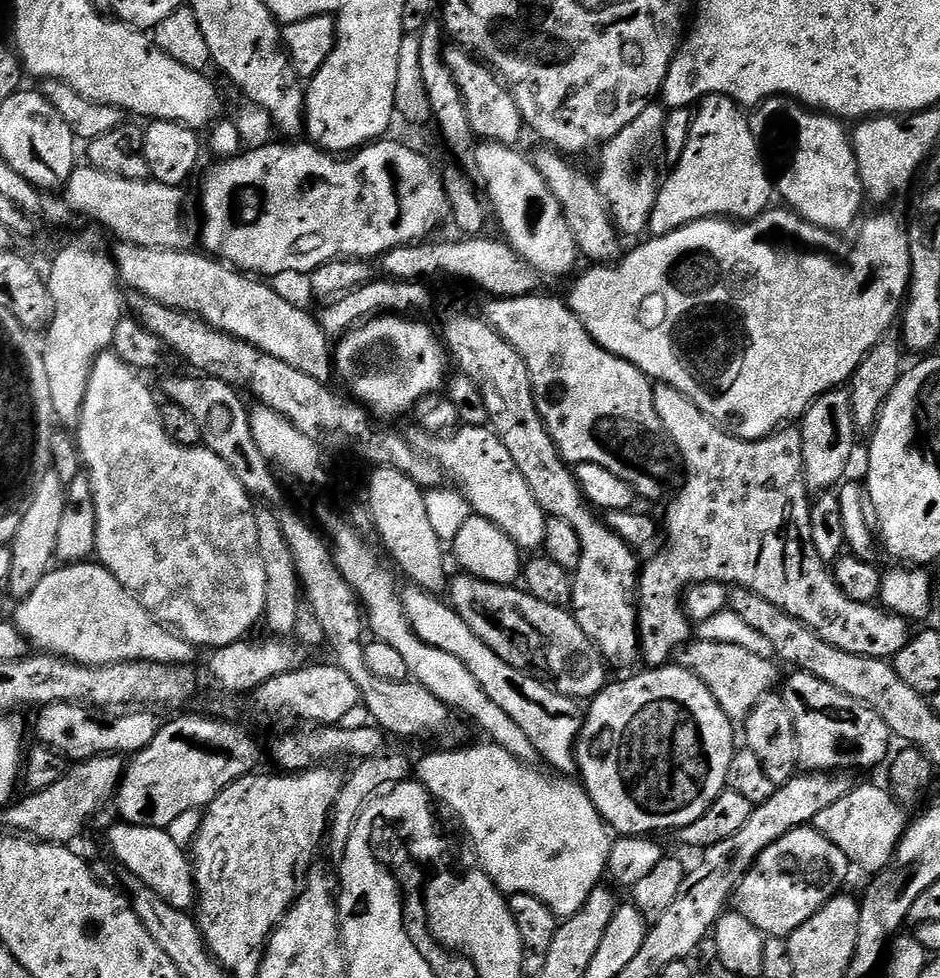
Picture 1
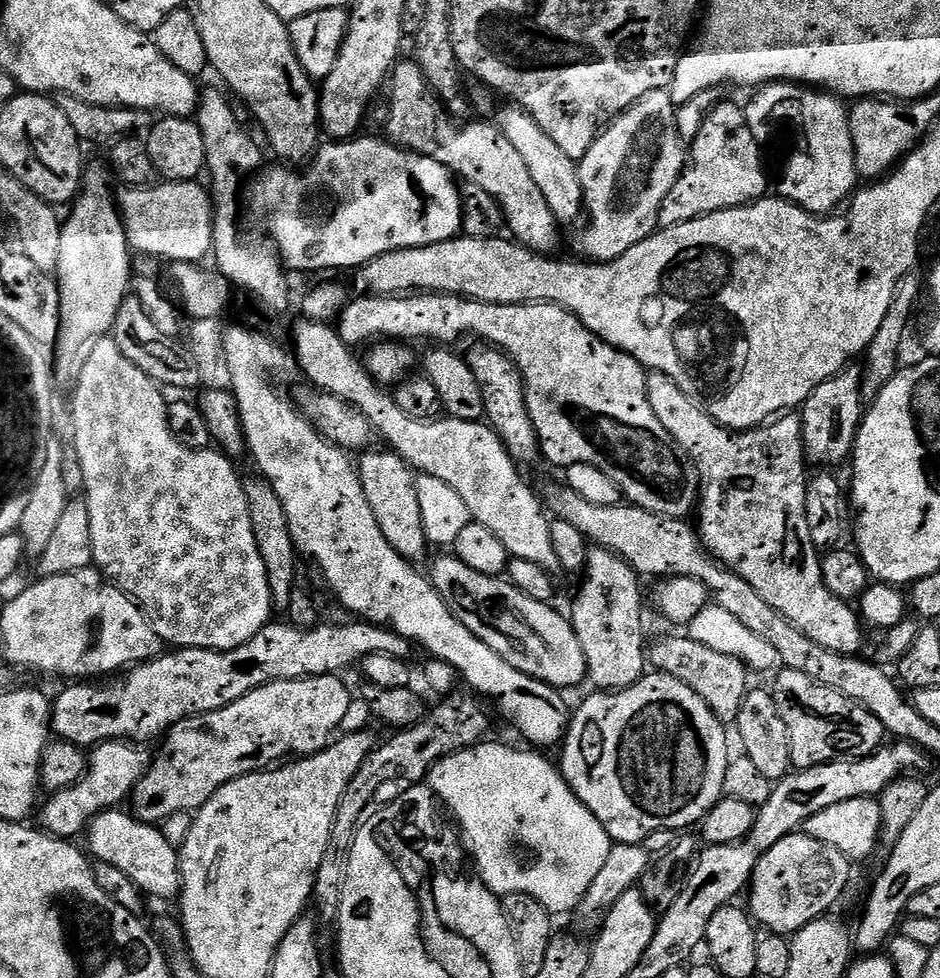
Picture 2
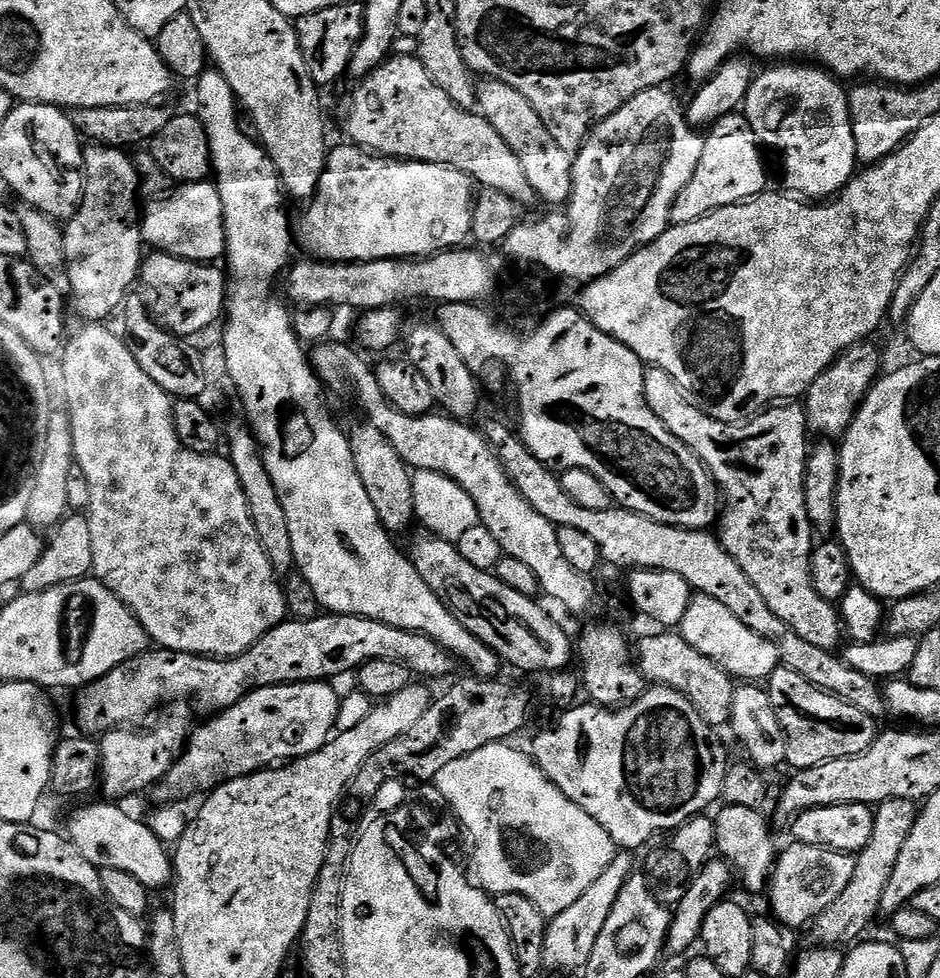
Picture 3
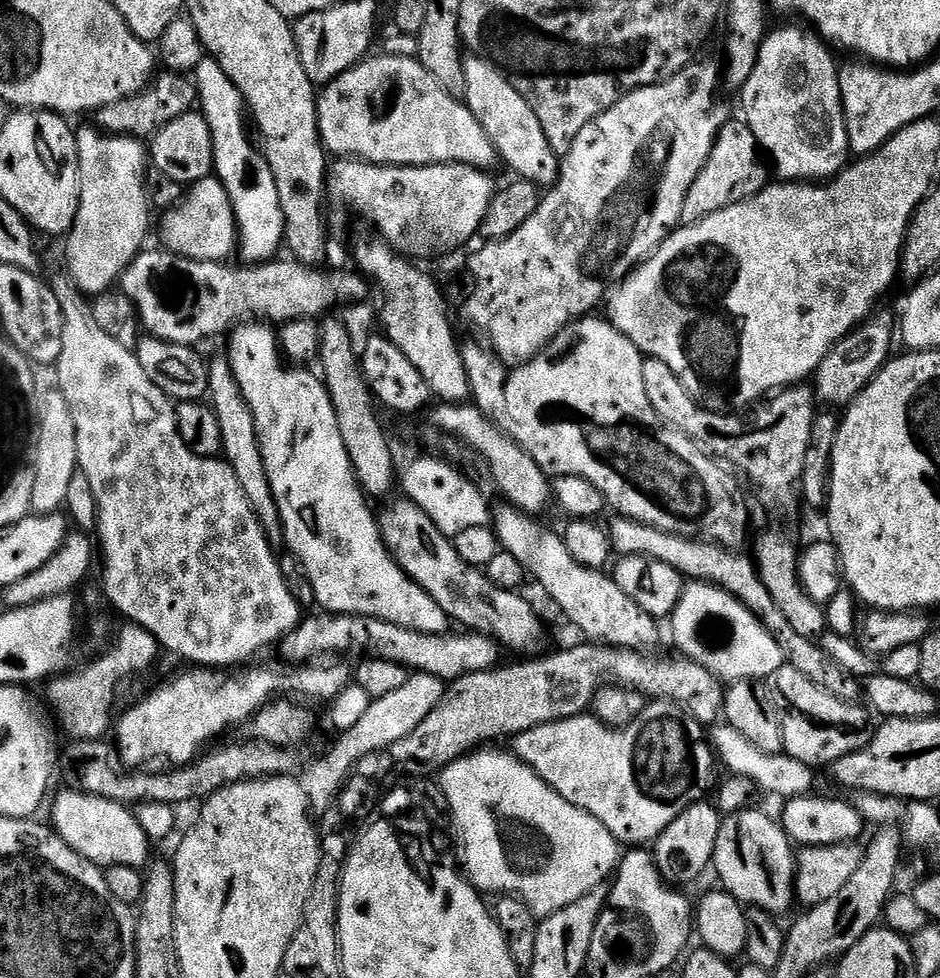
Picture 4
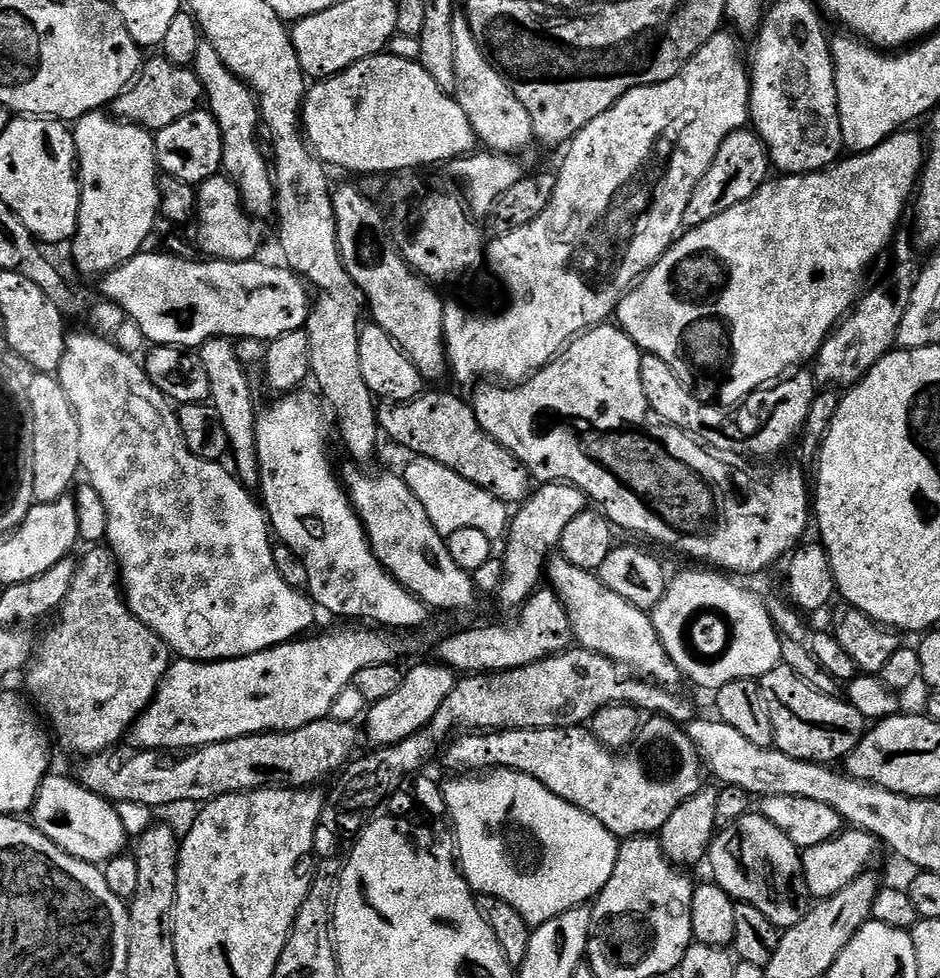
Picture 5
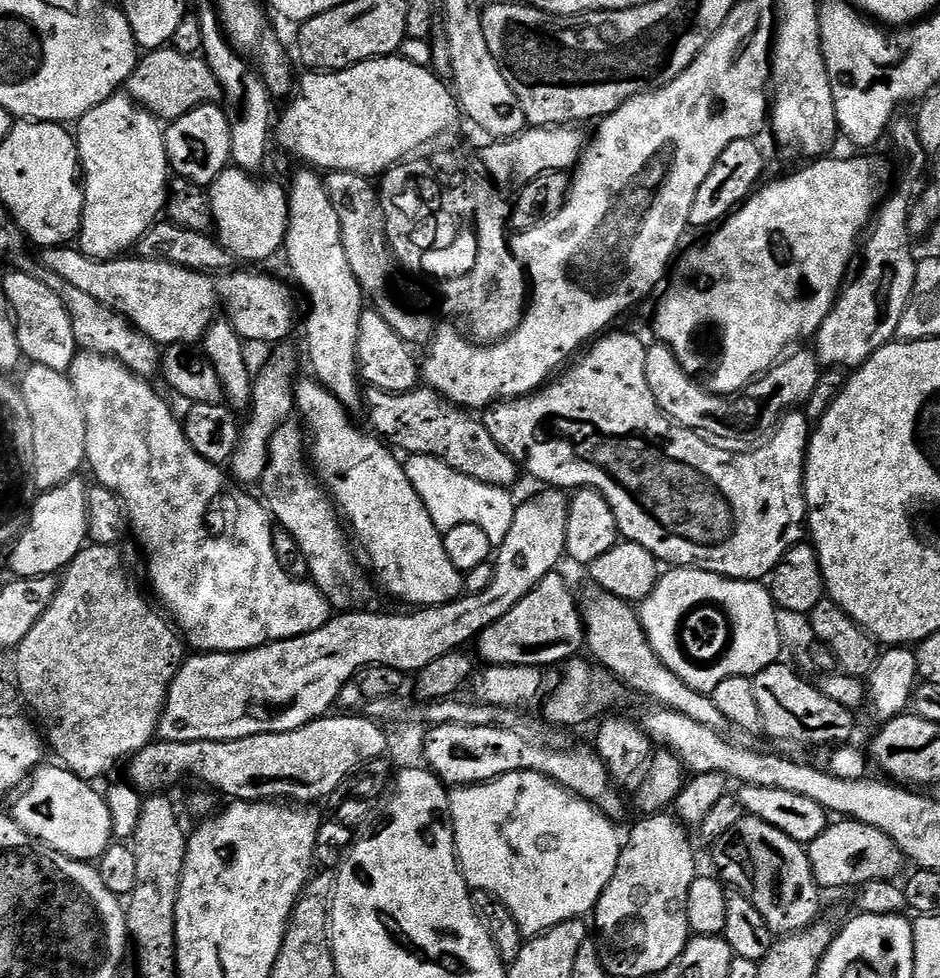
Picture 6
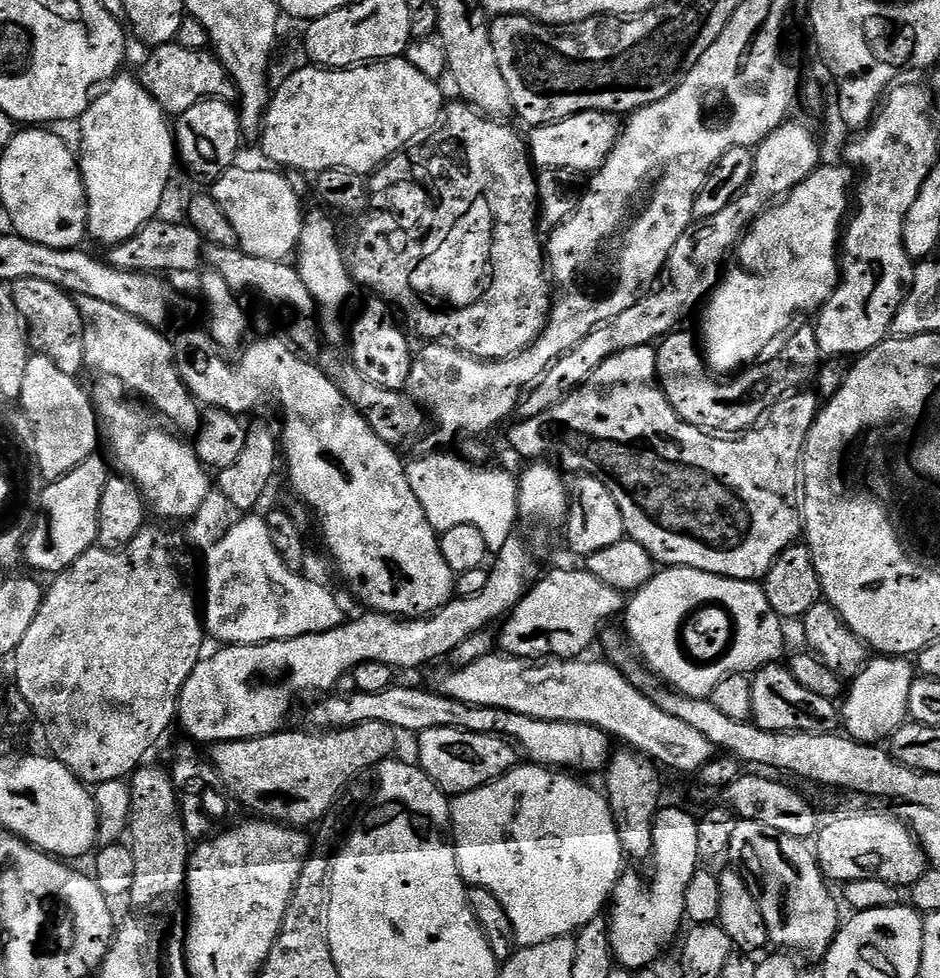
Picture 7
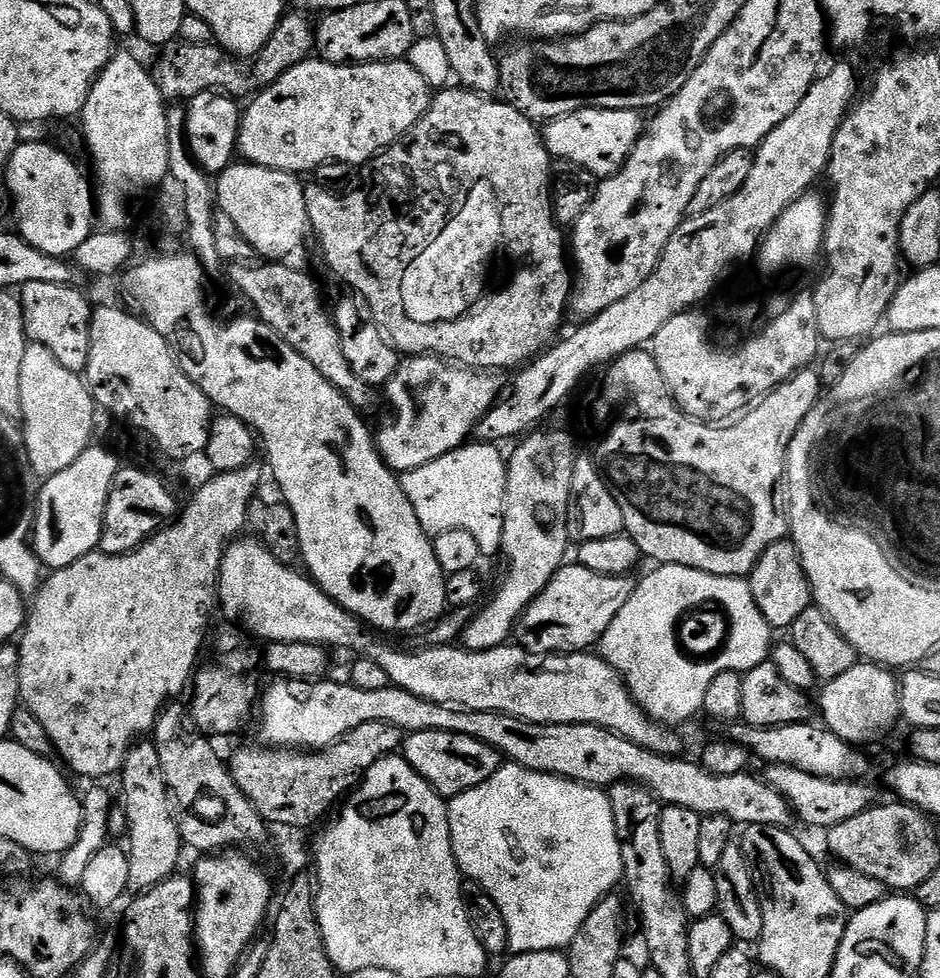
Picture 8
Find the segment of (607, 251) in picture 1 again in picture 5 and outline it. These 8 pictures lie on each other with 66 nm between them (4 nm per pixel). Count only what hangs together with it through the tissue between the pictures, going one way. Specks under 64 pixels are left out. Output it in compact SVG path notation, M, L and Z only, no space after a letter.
M457 14L454 18L454 72L456 74L456 101L466 110L470 126L476 131L476 139L485 149L495 150L500 154L520 154L528 143L533 143L534 133L530 114L508 85L503 72L488 59L480 49L480 43L468 25L467 15Z

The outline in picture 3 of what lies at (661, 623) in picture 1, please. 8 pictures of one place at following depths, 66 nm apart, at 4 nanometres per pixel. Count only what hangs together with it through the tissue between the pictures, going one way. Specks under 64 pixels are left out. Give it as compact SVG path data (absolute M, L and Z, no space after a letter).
M655 366L644 369L644 393L646 406L654 410L656 417L686 447L702 461L708 469L708 475L716 482L722 493L722 511L718 517L718 535L722 546L746 570L746 578L762 590L762 598L766 598L766 606L798 634L798 638L810 642L814 646L822 646L822 650L831 652L839 649L840 634L842 638L842 621L837 605L831 600L822 598L818 590L814 590L812 577L812 549L814 547L814 529L804 497L804 475L810 451L810 429L808 413L800 402L780 402L769 406L759 414L745 419L739 424L727 424L718 418L710 418L700 405L693 402L688 393L666 374L666 370Z

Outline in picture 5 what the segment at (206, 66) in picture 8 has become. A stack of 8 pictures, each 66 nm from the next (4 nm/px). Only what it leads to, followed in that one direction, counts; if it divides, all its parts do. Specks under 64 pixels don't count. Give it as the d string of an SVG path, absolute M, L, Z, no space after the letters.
M163 54L153 56L156 56L153 60L143 61L138 79L112 101L110 110L116 119L139 124L155 134L178 122L178 118L186 118L186 114L197 111L205 103L206 95L202 82L191 67L170 62Z

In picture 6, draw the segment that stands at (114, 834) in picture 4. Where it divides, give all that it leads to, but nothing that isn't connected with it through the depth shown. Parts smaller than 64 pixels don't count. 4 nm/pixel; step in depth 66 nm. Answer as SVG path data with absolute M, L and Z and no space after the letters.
M63 766L55 767L36 768L26 787L16 796L21 795L13 802L10 815L27 836L41 840L55 852L69 856L71 860L99 861L114 840L108 801L92 789L95 787L89 781Z

